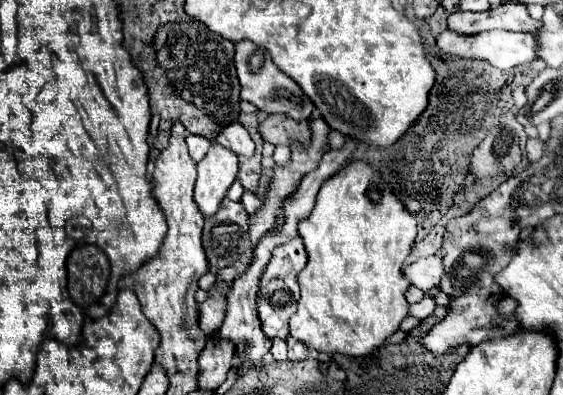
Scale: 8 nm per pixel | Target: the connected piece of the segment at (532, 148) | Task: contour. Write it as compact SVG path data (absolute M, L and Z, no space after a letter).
M539 139L527 141L525 149L527 149L527 159L529 159L529 163L537 163L537 161L541 159L541 155L543 155L543 143L541 143Z

